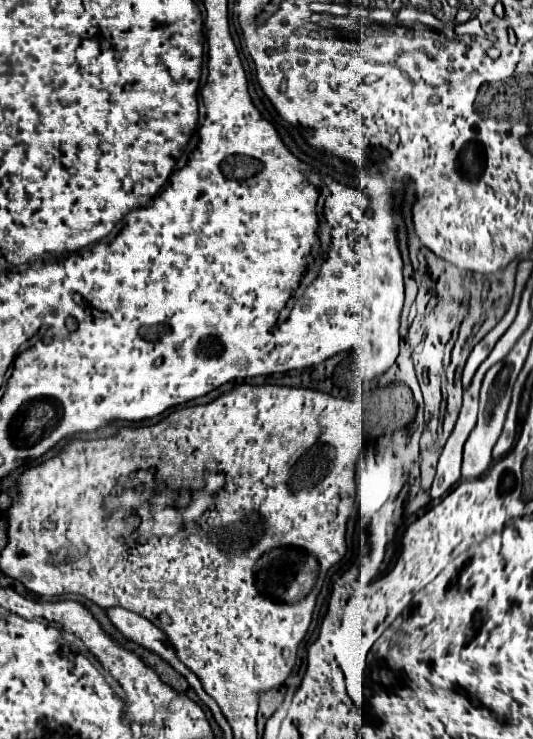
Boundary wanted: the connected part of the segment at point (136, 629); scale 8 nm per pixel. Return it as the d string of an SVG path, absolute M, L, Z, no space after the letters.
M121 607L107 609L107 617L125 639L141 645L143 649L147 649L147 651L159 655L163 661L167 661L177 673L181 673L187 679L187 683L193 691L201 689L201 683L197 681L197 677L193 677L189 673L189 669L185 669L185 665L181 665L177 661L177 657L173 657L173 649L169 649L169 645L165 645L165 635L161 635L161 631L151 621L145 621L145 617L139 617L137 613L133 615L131 611L125 611Z

